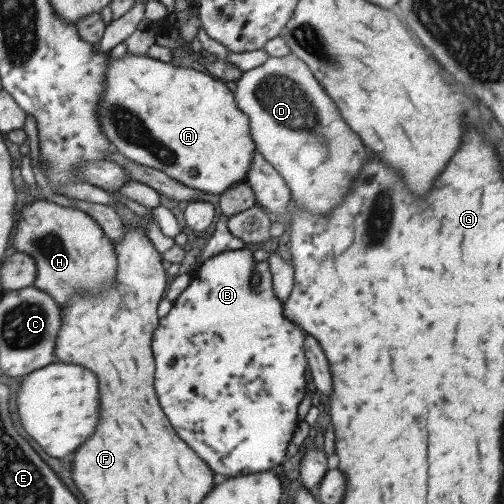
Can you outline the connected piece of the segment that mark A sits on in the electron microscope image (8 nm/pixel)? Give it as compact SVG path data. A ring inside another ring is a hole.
M123 53L120 58L107 56L103 74L103 96L97 104L101 131L113 148L138 165L157 169L174 181L211 194L221 194L229 186L246 183L255 143L249 134L247 115L235 104L233 93L222 80L189 67L172 66L149 56Z

